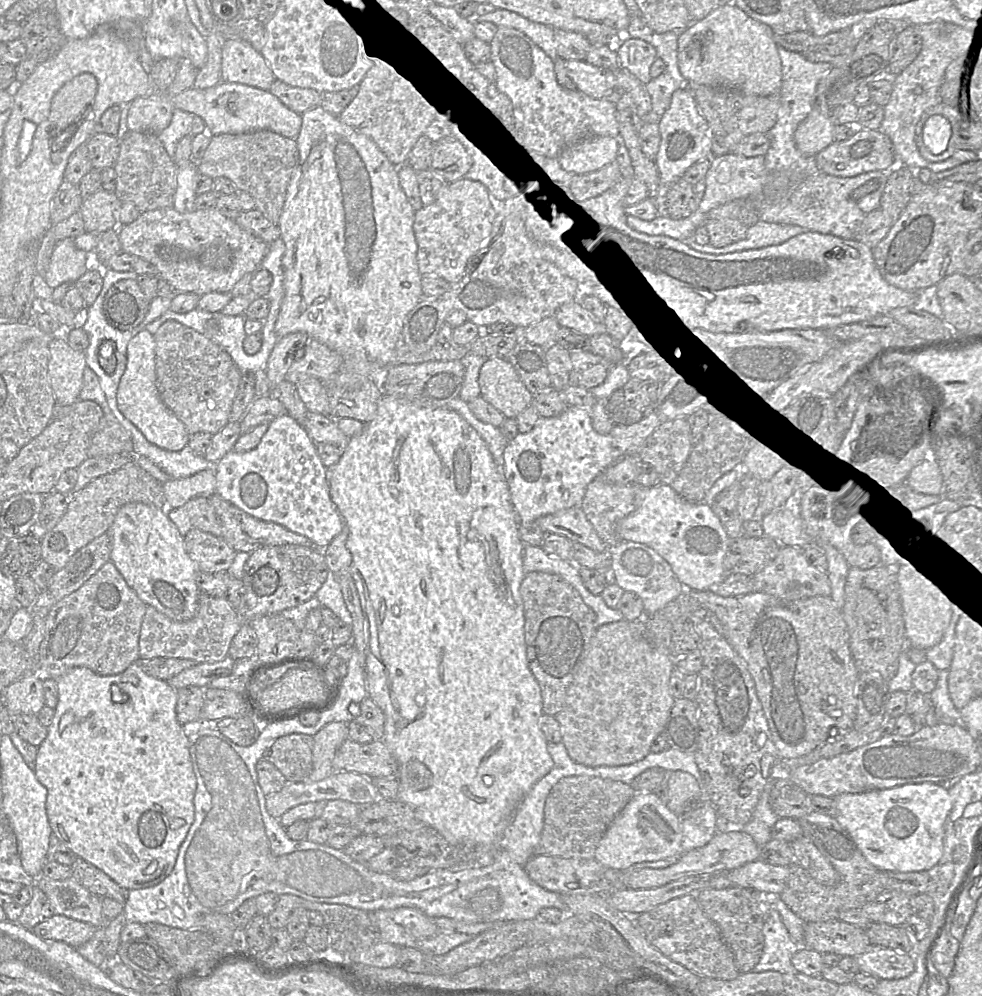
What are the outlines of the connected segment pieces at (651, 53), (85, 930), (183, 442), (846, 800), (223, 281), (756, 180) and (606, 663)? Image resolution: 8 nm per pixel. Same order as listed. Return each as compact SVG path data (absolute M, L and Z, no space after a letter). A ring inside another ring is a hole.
M624 36L616 43L621 67L637 77L643 85L651 80L650 69L657 58L656 49L648 42Z
M56 914L32 929L41 939L62 941L73 948L87 942L95 934L95 930L91 924Z
M147 330L136 334L128 343L127 365L117 389L117 404L121 413L149 442L174 452L188 446L191 435L159 397L156 388L155 339Z
M909 784L890 789L845 793L833 798L837 822L845 828L864 857L879 870L891 872L929 871L944 852L945 823L953 808L948 790L935 784Z
M173 207L145 211L141 212L135 221L127 225L118 226L118 230L122 251L138 256L139 258L152 263L158 269L159 278L166 280L174 288L175 292L191 292L199 296L203 296L211 292L231 293L236 283L245 274L255 273L261 267L261 262L269 252L268 243L264 242L260 238L256 238L249 232L240 228L235 221L223 216L216 208L211 208L208 210L195 210L189 213L180 213Z
M733 152L712 155L711 165L705 177L705 193L697 210L703 214L708 214L710 210L735 199L755 199L762 193L767 182L767 175L764 156L745 157Z
M645 616L640 620L603 624L596 628L588 651L568 687L563 708L554 716L560 725L561 742L569 757L588 767L621 766L640 761L656 736L663 733L675 702L669 680L675 660L667 651L654 648L645 637Z

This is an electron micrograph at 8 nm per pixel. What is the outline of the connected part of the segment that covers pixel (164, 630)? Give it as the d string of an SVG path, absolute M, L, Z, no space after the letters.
M201 594L195 615L186 621L172 620L152 606L147 606L139 635L141 660L153 658L189 659L199 663L215 663L228 656L233 637L243 620L226 597Z

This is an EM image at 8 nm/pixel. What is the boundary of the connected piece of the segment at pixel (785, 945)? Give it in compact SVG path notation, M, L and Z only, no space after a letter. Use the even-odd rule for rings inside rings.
M760 894L759 910L763 920L764 947L759 962L752 972L776 971L782 974L795 974L798 972L793 967L791 958L800 946L791 939L773 905L773 899Z

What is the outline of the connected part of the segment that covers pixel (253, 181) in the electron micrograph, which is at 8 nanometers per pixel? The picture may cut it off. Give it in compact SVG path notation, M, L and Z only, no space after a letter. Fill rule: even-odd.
M260 130L239 135L213 136L198 166L198 172L216 179L230 179L239 192L249 193L256 209L271 223L278 225L283 212L289 182L299 163L296 141L270 130Z

